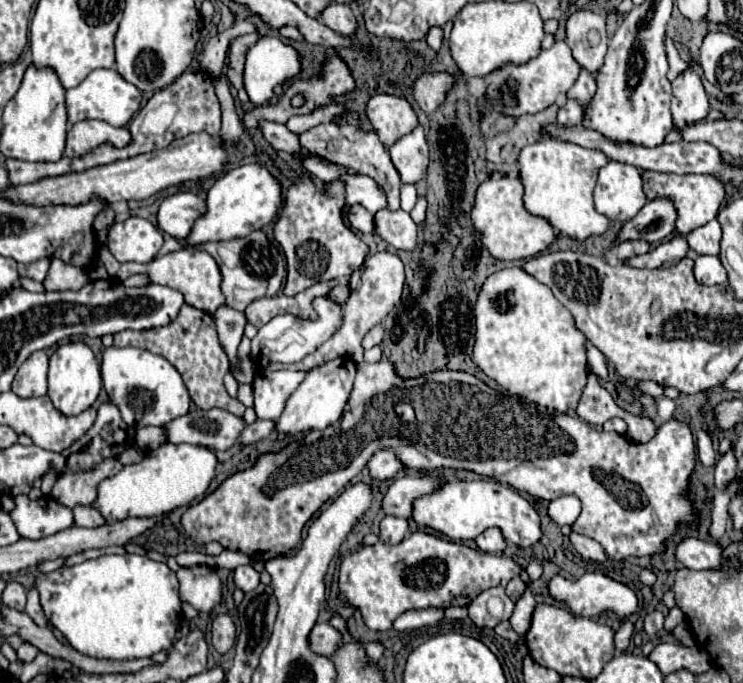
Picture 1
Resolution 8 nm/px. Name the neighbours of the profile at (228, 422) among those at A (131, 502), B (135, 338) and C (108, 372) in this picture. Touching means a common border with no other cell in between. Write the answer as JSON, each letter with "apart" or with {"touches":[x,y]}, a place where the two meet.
{"A":{"touches":[193,444]},"B":{"touches":[218,408]},"C":{"touches":[177,418]}}

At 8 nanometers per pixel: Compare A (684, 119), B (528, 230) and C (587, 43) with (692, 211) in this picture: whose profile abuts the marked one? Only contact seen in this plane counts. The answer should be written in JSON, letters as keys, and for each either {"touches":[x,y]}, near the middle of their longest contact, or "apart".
{"A":"apart","B":"apart","C":"apart"}

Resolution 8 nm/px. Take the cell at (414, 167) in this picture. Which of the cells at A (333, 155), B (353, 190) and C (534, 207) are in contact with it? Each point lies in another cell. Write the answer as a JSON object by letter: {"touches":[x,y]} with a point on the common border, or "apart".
{"A":{"touches":[394,167]},"B":"apart","C":"apart"}

